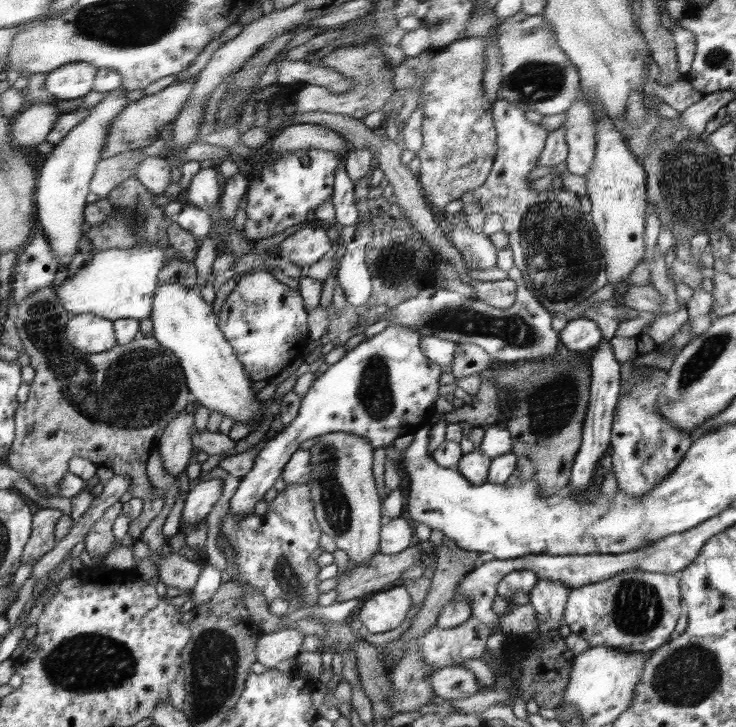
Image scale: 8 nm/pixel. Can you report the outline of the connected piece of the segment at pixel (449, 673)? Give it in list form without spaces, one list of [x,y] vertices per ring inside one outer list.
[[[462,665],[435,670],[428,676],[428,684],[444,700],[469,698],[478,693],[475,673]]]

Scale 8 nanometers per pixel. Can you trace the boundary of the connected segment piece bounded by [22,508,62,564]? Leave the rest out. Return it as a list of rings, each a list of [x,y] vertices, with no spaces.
[[[40,508],[34,515],[34,532],[23,551],[22,563],[38,562],[44,554],[51,553],[58,540],[54,536],[54,527],[62,516],[59,509]]]

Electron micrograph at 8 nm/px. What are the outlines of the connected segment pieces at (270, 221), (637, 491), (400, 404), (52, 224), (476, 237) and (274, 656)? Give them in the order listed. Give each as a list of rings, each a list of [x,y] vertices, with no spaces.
[[[312,149],[286,153],[276,160],[265,162],[260,175],[249,180],[246,203],[243,202],[247,215],[246,225],[244,225],[245,238],[255,243],[262,238],[284,232],[286,228],[306,222],[311,210],[314,212],[318,206],[332,200],[334,172],[338,170],[338,166],[340,166],[340,156],[336,156],[336,153]]]
[[[652,366],[637,368],[642,369],[645,376],[631,388],[631,392],[620,396],[614,412],[614,432],[610,442],[613,464],[611,470],[615,474],[617,488],[635,495],[635,498],[652,490],[676,470],[694,441],[690,434],[667,422],[659,413],[658,398],[666,386],[668,370]]]
[[[390,325],[371,338],[366,338],[353,350],[334,364],[321,376],[315,377],[311,388],[301,398],[300,410],[295,419],[283,428],[279,428],[273,438],[266,438],[262,443],[253,467],[240,480],[235,494],[230,498],[229,512],[237,519],[247,514],[254,514],[255,506],[264,500],[264,494],[274,486],[284,466],[292,455],[300,449],[300,444],[309,438],[317,438],[329,432],[346,432],[367,438],[372,446],[392,445],[393,441],[406,434],[414,434],[420,427],[428,423],[434,413],[435,401],[440,388],[442,367],[432,363],[422,352],[421,334],[408,325]]]
[[[122,88],[108,94],[99,104],[90,110],[90,115],[84,119],[63,139],[54,146],[54,150],[46,156],[40,172],[37,174],[36,185],[36,217],[43,228],[43,235],[49,240],[50,248],[58,264],[70,264],[74,254],[79,250],[79,242],[83,238],[84,223],[86,222],[86,196],[94,180],[95,170],[103,159],[104,142],[110,134],[112,122],[119,117],[124,106],[130,104]]]
[[[459,216],[453,222],[450,241],[462,252],[464,262],[472,270],[482,270],[497,266],[497,251],[487,234],[471,231],[465,218]]]
[[[278,630],[263,634],[257,639],[253,656],[266,669],[274,669],[278,662],[295,658],[301,652],[304,637],[300,630]]]

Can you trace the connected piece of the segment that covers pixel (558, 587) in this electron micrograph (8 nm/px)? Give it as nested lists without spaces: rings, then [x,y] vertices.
[[[539,581],[535,589],[527,594],[529,604],[536,611],[536,619],[540,621],[540,626],[534,630],[534,633],[542,635],[558,629],[558,625],[564,617],[570,590],[572,590],[570,587],[566,587],[562,583]]]

